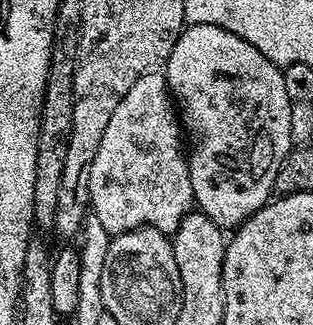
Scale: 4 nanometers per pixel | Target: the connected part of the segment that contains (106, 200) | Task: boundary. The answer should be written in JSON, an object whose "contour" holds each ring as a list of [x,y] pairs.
{"contour":[[[162,71],[143,72],[141,78],[137,78],[137,82],[133,82],[132,88],[125,93],[125,98],[117,102],[117,110],[113,110],[105,125],[101,150],[97,150],[93,166],[89,166],[89,194],[90,211],[111,237],[138,228],[156,228],[158,232],[174,234],[181,224],[181,218],[192,211],[195,195],[191,185],[191,165],[185,155],[177,104]]]}

